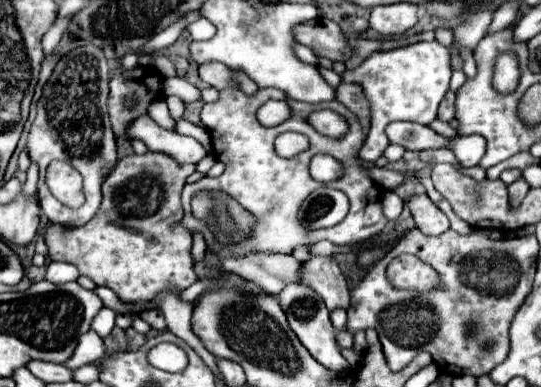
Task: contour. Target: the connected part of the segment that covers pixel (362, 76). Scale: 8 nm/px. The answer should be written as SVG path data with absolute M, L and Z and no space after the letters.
M417 42L405 48L375 52L357 70L347 70L343 82L357 82L363 86L367 100L371 102L371 130L364 142L359 157L365 162L375 162L383 156L385 148L391 144L385 126L395 120L411 120L419 124L429 124L437 116L437 106L449 90L451 70L449 70L449 48L433 42Z

